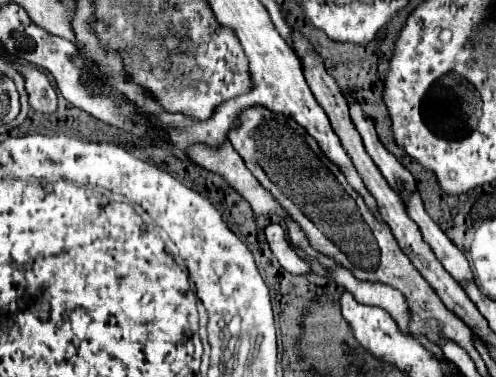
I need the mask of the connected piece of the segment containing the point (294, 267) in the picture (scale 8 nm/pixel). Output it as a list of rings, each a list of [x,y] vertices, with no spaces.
[[[272,223],[266,227],[266,239],[270,243],[272,253],[276,255],[278,263],[290,271],[292,275],[300,275],[300,273],[310,273],[310,265],[296,253],[296,249],[290,245],[286,231],[282,225]]]

